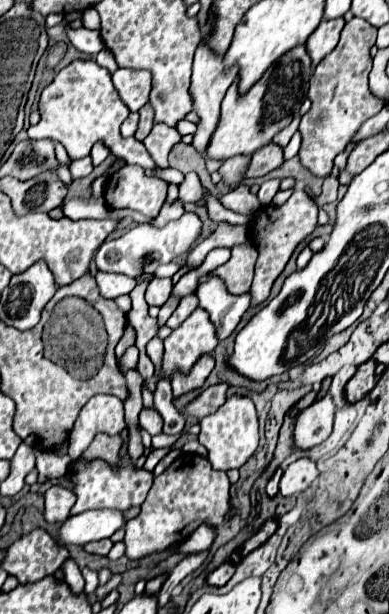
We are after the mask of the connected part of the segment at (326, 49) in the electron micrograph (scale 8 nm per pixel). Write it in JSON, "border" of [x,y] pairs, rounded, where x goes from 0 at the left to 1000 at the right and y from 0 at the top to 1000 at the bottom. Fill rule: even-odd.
{"border":[[[882,28],[851,31],[851,34],[830,31],[820,37],[820,44],[805,50],[805,57],[789,67],[789,83],[794,83],[799,96],[805,96],[805,106],[815,106],[841,86],[851,86],[861,80],[882,41],[887,41]]]}

